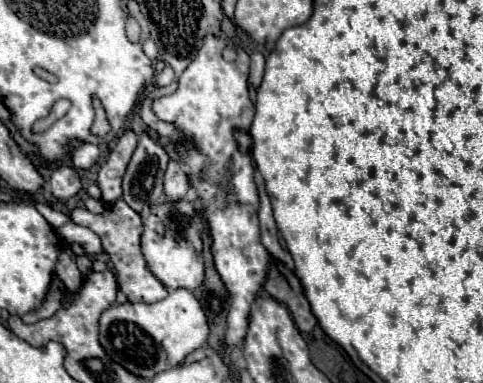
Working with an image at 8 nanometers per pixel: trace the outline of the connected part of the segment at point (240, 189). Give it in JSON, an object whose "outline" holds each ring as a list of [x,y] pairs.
{"outline":[[[206,37],[202,49],[198,51],[198,57],[182,73],[178,89],[172,95],[156,97],[152,109],[162,121],[176,123],[180,129],[184,129],[188,141],[198,147],[202,155],[202,167],[192,169],[190,179],[192,185],[198,189],[198,197],[204,201],[206,219],[210,223],[210,233],[214,239],[214,263],[232,297],[226,343],[234,347],[240,345],[246,335],[250,305],[262,289],[270,255],[260,243],[258,191],[254,183],[254,167],[250,155],[240,153],[232,137],[234,127],[248,131],[254,117],[254,105],[248,97],[250,57],[240,51],[236,61],[228,63],[222,57],[224,47],[226,41],[222,37]]]}

